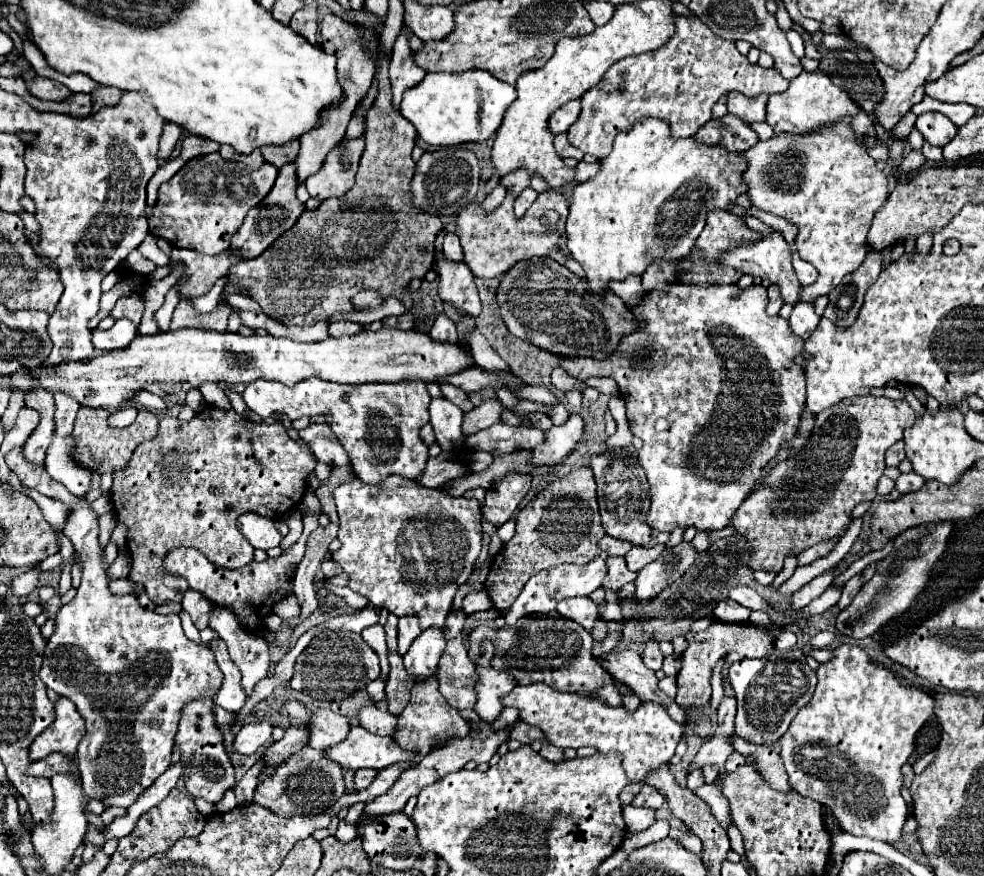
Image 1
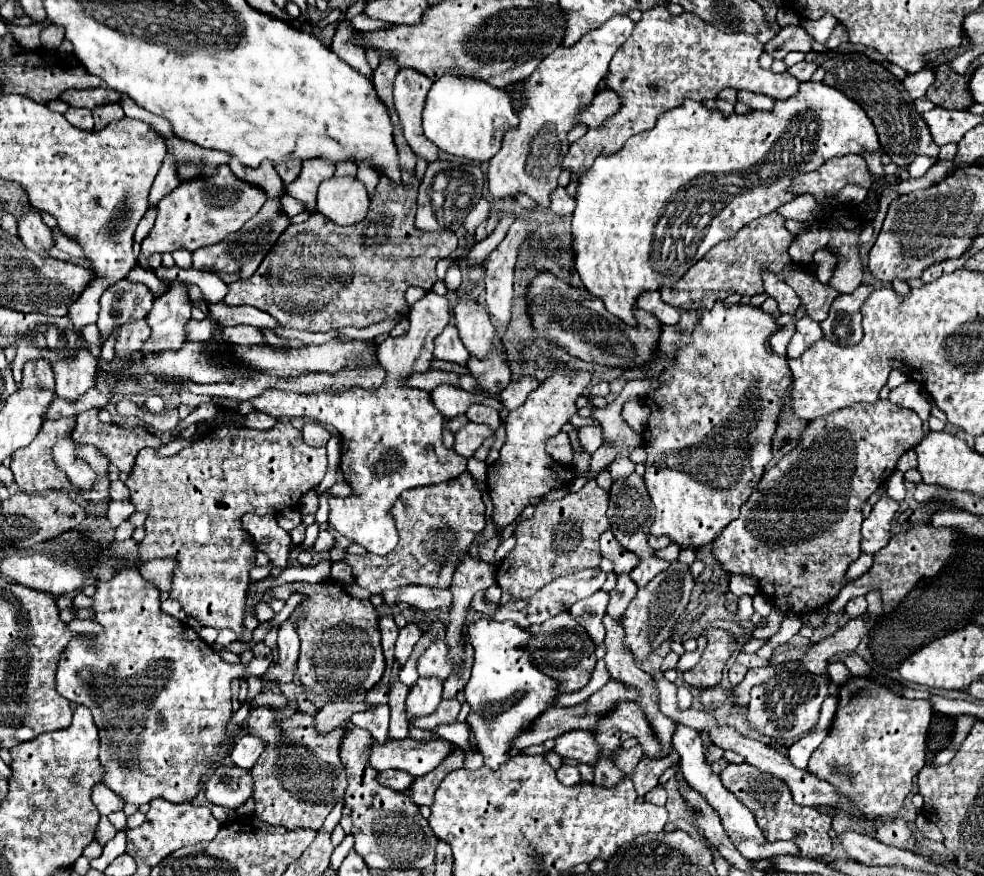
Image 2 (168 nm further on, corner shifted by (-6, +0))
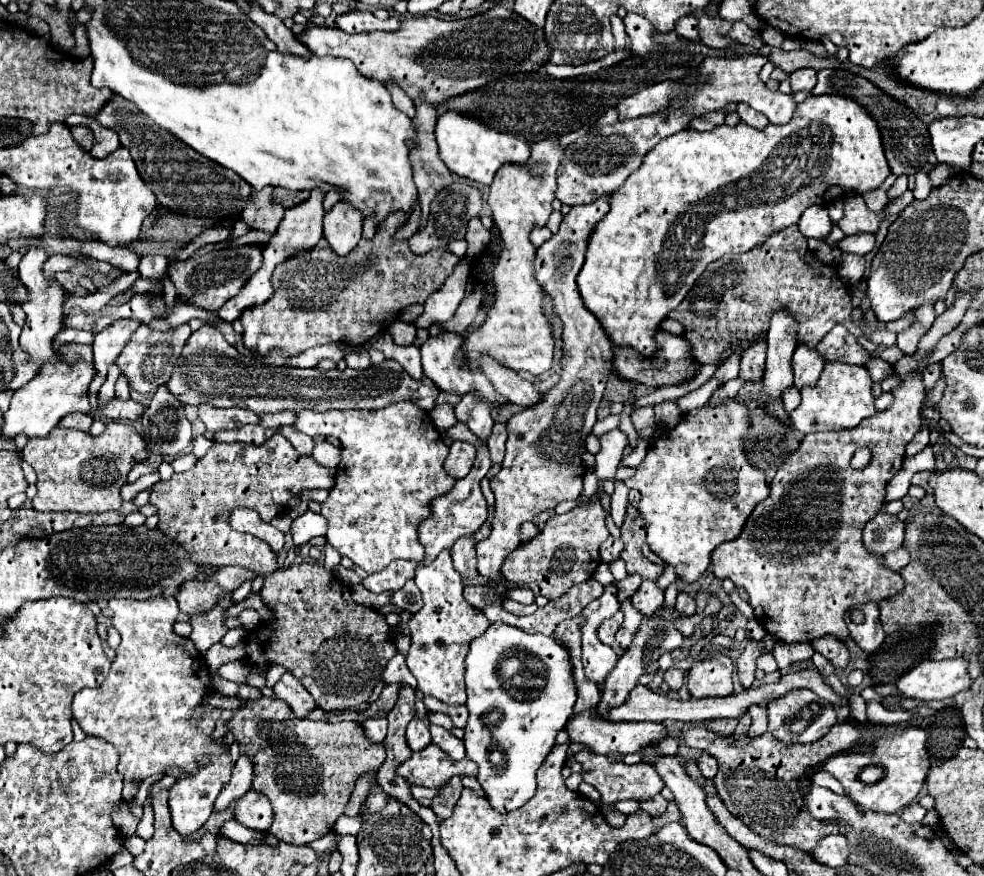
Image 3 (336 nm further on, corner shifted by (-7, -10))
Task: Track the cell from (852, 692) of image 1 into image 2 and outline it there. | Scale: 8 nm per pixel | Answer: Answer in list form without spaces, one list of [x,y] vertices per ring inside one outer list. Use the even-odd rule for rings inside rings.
[[[854,677],[840,687],[832,729],[812,753],[808,771],[832,783],[868,819],[886,821],[902,807],[914,775],[926,763],[931,721],[932,707],[926,699],[912,701],[866,677]]]

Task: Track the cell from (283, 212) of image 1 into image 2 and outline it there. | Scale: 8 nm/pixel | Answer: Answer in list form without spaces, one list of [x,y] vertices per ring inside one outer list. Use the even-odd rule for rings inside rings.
[[[270,199],[264,203],[264,207],[254,215],[254,219],[246,221],[242,229],[238,229],[234,235],[228,235],[228,239],[222,243],[216,243],[214,247],[202,247],[192,253],[192,267],[200,271],[212,271],[216,273],[224,283],[232,283],[234,279],[246,279],[254,275],[258,265],[262,263],[264,255],[270,251],[270,247],[276,243],[276,239],[284,233],[284,229],[290,225],[290,217],[282,215],[278,211],[278,199]]]

